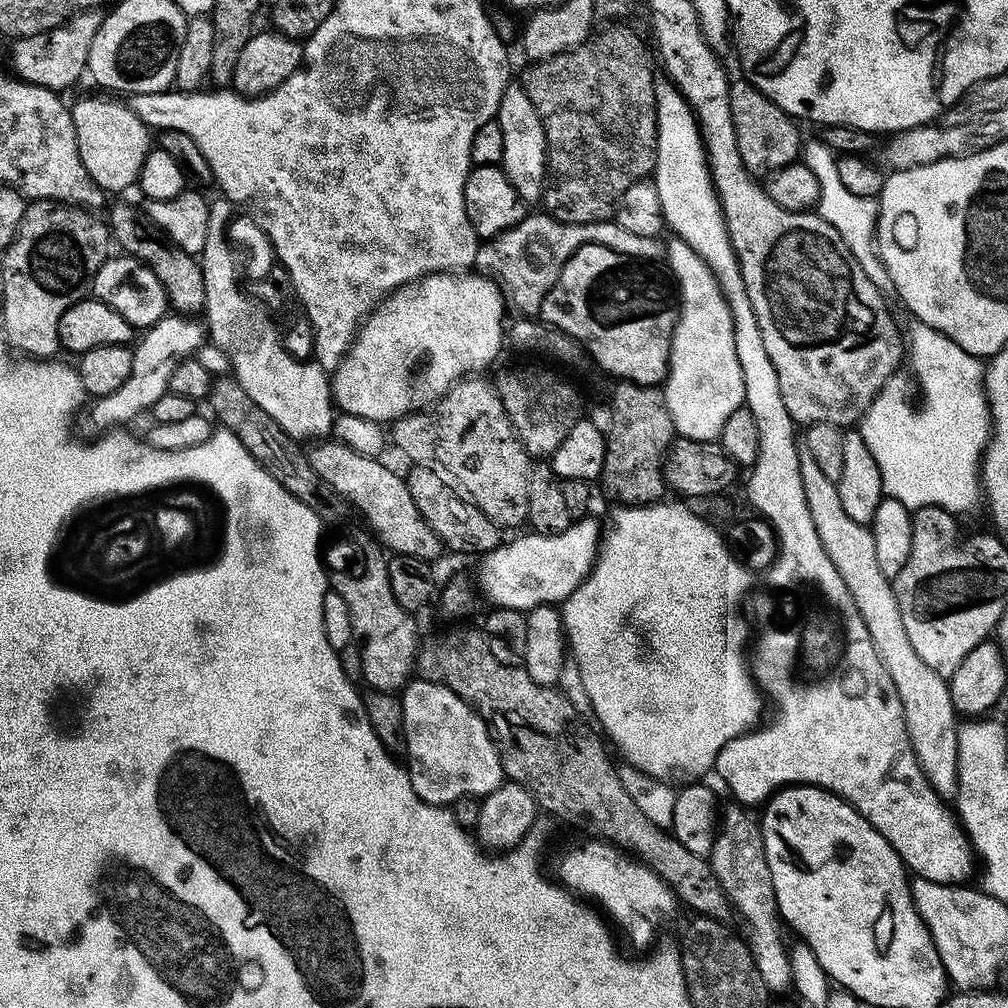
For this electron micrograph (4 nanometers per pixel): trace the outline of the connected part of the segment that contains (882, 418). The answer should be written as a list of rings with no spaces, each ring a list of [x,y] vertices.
[[[917,323],[916,329],[913,330],[912,336],[910,332],[910,360],[912,356],[912,372],[916,375],[916,380],[920,383],[920,392],[924,395],[924,401],[921,402],[920,408],[915,408],[908,401],[908,396],[904,393],[904,388],[897,382],[889,383],[876,396],[875,402],[868,407],[863,420],[859,421],[858,429],[862,438],[869,447],[871,454],[874,456],[878,469],[881,470],[882,486],[884,487],[883,495],[885,497],[902,502],[902,506],[906,506],[909,510],[917,508],[945,508],[953,514],[961,514],[960,512],[968,512],[976,503],[982,500],[982,481],[980,478],[981,460],[985,448],[988,446],[990,433],[992,431],[992,413],[988,407],[988,395],[984,393],[984,369],[985,365],[981,363],[975,356],[971,356],[966,350],[962,350],[962,346],[958,346],[950,338],[946,338],[946,334],[942,334],[938,330],[928,328],[925,324]]]

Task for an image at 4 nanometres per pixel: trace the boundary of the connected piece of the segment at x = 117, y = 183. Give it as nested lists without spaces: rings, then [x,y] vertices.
[[[84,96],[77,104],[71,105],[71,110],[82,166],[86,166],[90,178],[99,188],[112,194],[131,184],[133,187],[139,181],[142,162],[146,162],[150,151],[150,129],[138,114],[134,114],[134,110],[128,108],[127,103],[120,101],[119,104],[116,101],[119,99],[104,96]]]

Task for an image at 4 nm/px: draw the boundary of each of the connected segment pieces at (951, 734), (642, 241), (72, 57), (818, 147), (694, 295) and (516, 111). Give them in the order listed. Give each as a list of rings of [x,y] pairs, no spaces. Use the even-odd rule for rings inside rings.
[[[807,450],[800,453],[800,473],[806,490],[806,502],[810,506],[810,516],[814,518],[818,536],[824,543],[828,557],[842,574],[866,622],[866,630],[870,630],[870,638],[874,642],[874,648],[878,650],[878,658],[882,658],[882,666],[886,666],[886,672],[894,682],[899,701],[902,702],[907,734],[920,768],[940,798],[946,802],[953,801],[959,795],[958,713],[952,704],[949,683],[937,671],[926,666],[926,662],[918,658],[914,646],[910,646],[906,626],[902,626],[902,610],[898,610],[898,598],[893,581],[880,565],[873,529],[867,524],[854,522],[854,519],[846,514],[846,509],[839,498],[837,481],[826,478],[826,474],[818,470],[818,462]]]
[[[529,213],[518,226],[504,231],[495,240],[483,241],[476,250],[473,267],[481,275],[495,276],[507,292],[509,299],[522,310],[523,315],[536,316],[541,310],[542,300],[550,287],[558,280],[562,266],[572,256],[574,250],[582,245],[604,245],[608,249],[618,250],[627,256],[649,262],[659,261],[664,248],[658,238],[641,238],[627,233],[614,220],[599,220],[596,223],[562,223],[549,216]]]
[[[99,7],[82,10],[70,16],[58,28],[13,39],[11,71],[18,79],[30,82],[34,86],[48,88],[57,94],[63,93],[63,88],[74,83],[80,75],[84,76],[88,71],[91,42],[105,18],[105,13],[100,11]]]
[[[816,138],[803,145],[802,162],[810,170],[814,170],[814,178],[818,178],[820,187],[820,202],[818,205],[819,215],[824,217],[826,222],[830,222],[842,235],[848,249],[854,254],[855,260],[862,266],[866,276],[875,286],[886,296],[893,295],[896,291],[893,278],[885,263],[882,262],[879,254],[879,248],[876,242],[876,220],[880,216],[880,205],[870,197],[859,197],[852,194],[842,184],[838,176],[837,153],[829,150],[824,145],[823,139]]]
[[[672,238],[667,242],[667,260],[678,281],[680,317],[672,335],[668,378],[662,385],[666,406],[677,437],[716,442],[730,414],[744,404],[744,371],[735,350],[734,318],[715,274],[686,241]]]
[[[508,83],[494,119],[502,126],[502,167],[506,178],[510,178],[510,186],[518,190],[525,205],[532,206],[535,200],[537,203],[543,197],[546,181],[549,179],[548,147],[538,110],[534,110],[534,102],[530,102],[520,83]]]

